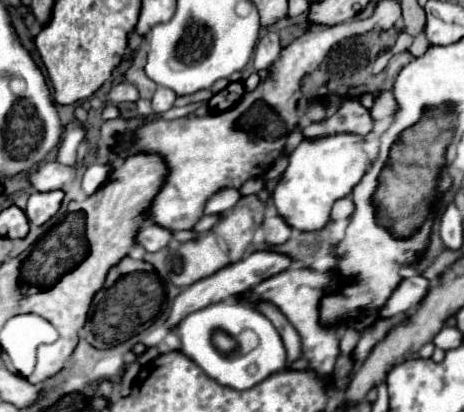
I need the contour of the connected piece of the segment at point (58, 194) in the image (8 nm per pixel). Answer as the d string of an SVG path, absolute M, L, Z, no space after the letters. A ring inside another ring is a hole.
M51 190L51 192L33 192L27 200L25 214L33 226L45 224L51 216L57 214L61 200L65 198L63 190Z

